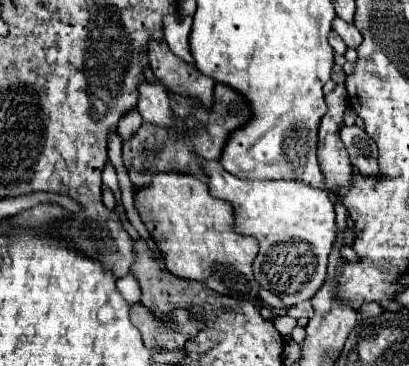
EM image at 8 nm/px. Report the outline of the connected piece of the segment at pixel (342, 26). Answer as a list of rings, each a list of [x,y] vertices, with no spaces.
[[[335,17],[335,21],[333,21],[333,29],[339,33],[339,37],[341,37],[341,39],[345,41],[345,45],[351,47],[351,49],[357,49],[357,47],[361,45],[361,41],[363,41],[363,37],[361,37],[361,33],[357,31],[357,27],[341,21],[339,17]]]

